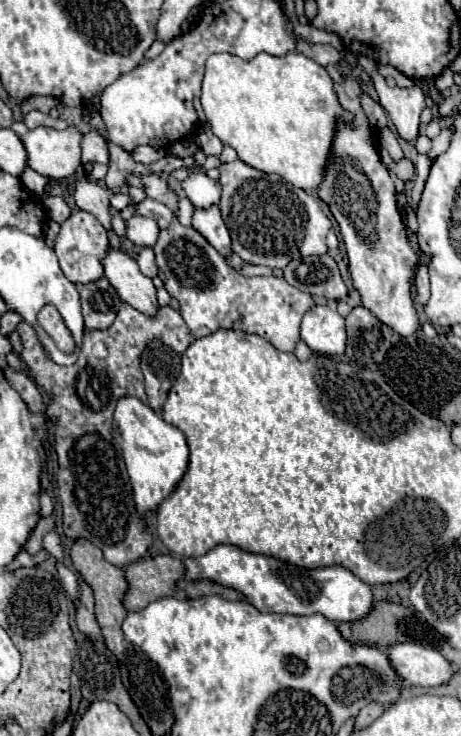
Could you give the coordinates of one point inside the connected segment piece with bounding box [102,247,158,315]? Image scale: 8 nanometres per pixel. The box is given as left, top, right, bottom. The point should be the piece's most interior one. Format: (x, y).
(120, 269)

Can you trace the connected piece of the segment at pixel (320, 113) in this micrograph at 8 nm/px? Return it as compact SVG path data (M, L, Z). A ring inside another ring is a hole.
M298 51L286 53L284 57L258 53L248 61L230 53L210 55L206 61L200 101L212 133L224 145L230 145L238 153L240 161L264 173L278 173L304 191L316 191L322 183L324 163L334 137L336 115L352 121L352 115L340 107L326 69Z

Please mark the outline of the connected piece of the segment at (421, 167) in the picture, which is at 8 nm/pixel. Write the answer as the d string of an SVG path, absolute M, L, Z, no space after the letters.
M418 154L417 162L415 163L415 172L417 177L414 183L414 187L412 189L412 202L410 204L410 206L415 209L416 213L424 188L424 183L430 171L431 165L432 161L430 161L427 156Z

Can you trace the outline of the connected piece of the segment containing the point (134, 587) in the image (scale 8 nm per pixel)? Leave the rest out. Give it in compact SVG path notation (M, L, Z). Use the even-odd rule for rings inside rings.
M154 555L128 565L124 575L128 581L124 607L128 611L140 611L176 589L176 581L184 575L184 565L180 557Z

